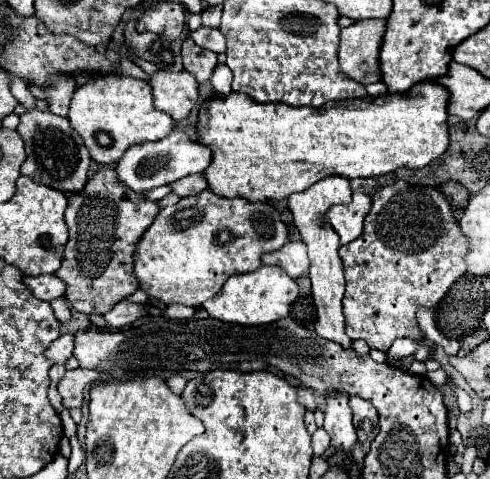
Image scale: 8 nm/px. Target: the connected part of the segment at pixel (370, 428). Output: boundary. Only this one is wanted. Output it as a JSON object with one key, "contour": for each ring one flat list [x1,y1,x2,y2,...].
{"contour":[[350,397,350,407,354,411,354,427,360,441,372,441,378,435,378,413,374,405,360,397]]}

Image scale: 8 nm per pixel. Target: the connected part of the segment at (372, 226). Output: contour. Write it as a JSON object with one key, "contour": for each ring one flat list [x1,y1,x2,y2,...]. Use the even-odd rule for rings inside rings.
{"contour":[[396,181,380,191,376,191,376,195,372,197,372,207,364,219,364,231,358,239,350,241,348,245,340,247,340,255,342,255,342,263,344,263,344,273,346,273,346,295,344,295,344,315,346,315,346,333,352,339,362,339,370,345,370,349,378,349,378,351,388,351,390,345,400,339,400,337,408,337,412,341,422,341,424,333,418,327,418,319,416,319,416,311,418,307,434,307,444,295,446,291,452,287,452,283,462,277,466,273,466,257,468,253,468,237,462,233,458,219,454,217,454,211,450,207,450,201,446,199,446,195,440,193,438,187,424,187,424,185,410,185,406,181]]}

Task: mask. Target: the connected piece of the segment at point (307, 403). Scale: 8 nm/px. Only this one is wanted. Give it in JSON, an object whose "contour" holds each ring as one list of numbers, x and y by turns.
{"contour":[[298,387,298,401,308,409,308,411,316,411,318,409,318,403,316,403,316,397,312,391,304,389,304,387]]}

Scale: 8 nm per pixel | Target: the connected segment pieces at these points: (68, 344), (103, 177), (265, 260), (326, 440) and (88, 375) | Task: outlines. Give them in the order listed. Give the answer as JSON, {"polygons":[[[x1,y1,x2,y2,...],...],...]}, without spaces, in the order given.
{"polygons":[[[64,333,50,345,46,355,50,355,54,363,66,363,72,357,72,351,74,351,74,335]],[[100,167,80,191,70,193,66,207,70,239,66,243,66,259,56,275,68,283,64,297,76,311,104,315,118,301,140,289,140,281,134,273,136,245,158,211,158,201,150,201,144,193,136,193,120,183,114,167]],[[290,241,282,249,262,255,262,265,282,267,292,279,296,279,310,267,310,261,306,255,306,245,302,241]],[[316,429,312,435,312,447,314,447,314,455,322,455,330,445,330,435,326,435,324,429]],[[74,369,74,371,66,371,66,375,60,379,58,391,62,395,62,405,66,409,72,407,80,407,84,401,84,389,92,383,96,383,100,377,100,373,96,369]]]}

